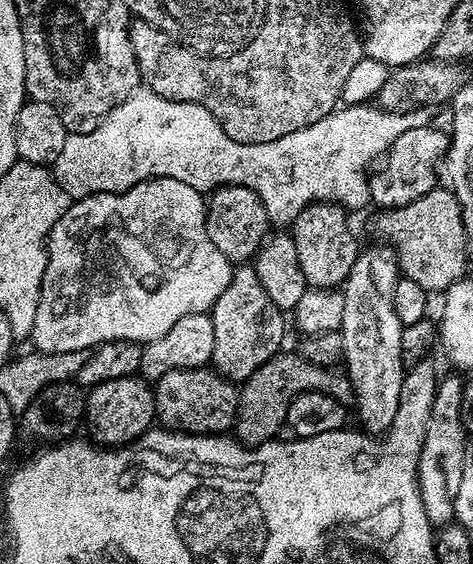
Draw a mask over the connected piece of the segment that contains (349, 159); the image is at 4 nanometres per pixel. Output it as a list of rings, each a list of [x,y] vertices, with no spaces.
[[[144,87],[114,107],[114,111],[106,115],[104,122],[94,132],[69,133],[54,162],[54,172],[57,183],[72,199],[95,193],[122,193],[152,177],[182,179],[182,183],[190,183],[190,187],[201,191],[219,189],[221,185],[245,185],[258,195],[258,199],[262,199],[268,220],[273,226],[288,227],[307,205],[313,205],[316,201],[331,201],[343,205],[348,211],[370,201],[368,177],[364,174],[368,164],[375,157],[383,158],[394,139],[417,124],[417,118],[408,111],[392,112],[372,103],[349,105],[337,108],[336,112],[326,115],[326,119],[318,119],[318,123],[310,123],[310,127],[302,127],[290,135],[282,135],[282,139],[274,139],[274,143],[247,145],[230,139],[230,135],[222,131],[218,119],[206,111],[206,107],[185,101],[171,101]]]

